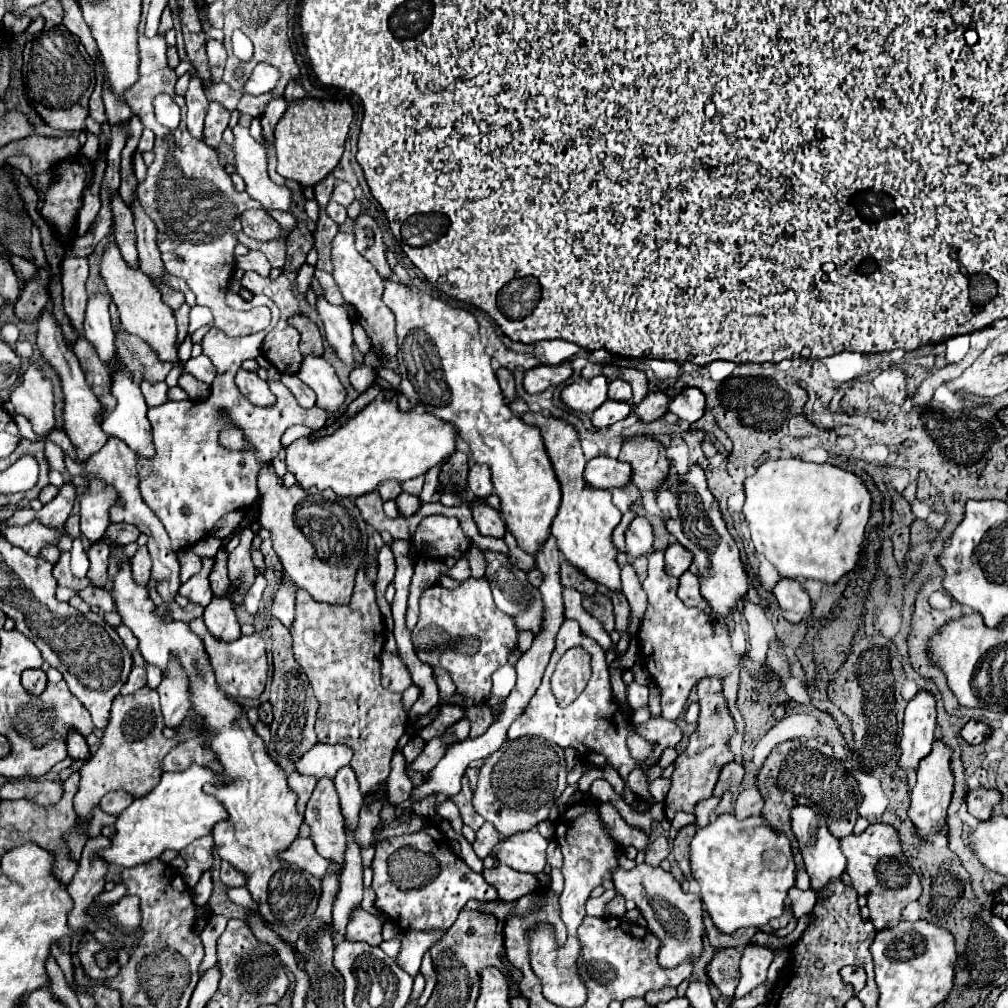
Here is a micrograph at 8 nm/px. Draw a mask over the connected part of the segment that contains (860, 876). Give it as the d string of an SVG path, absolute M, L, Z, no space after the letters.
M870 824L862 834L850 834L840 840L842 852L848 860L846 872L850 876L852 888L868 898L870 908L870 920L876 928L876 932L892 928L902 920L902 910L906 904L920 898L920 880L918 874L910 868L908 858L902 854L900 838L896 830L890 824Z

